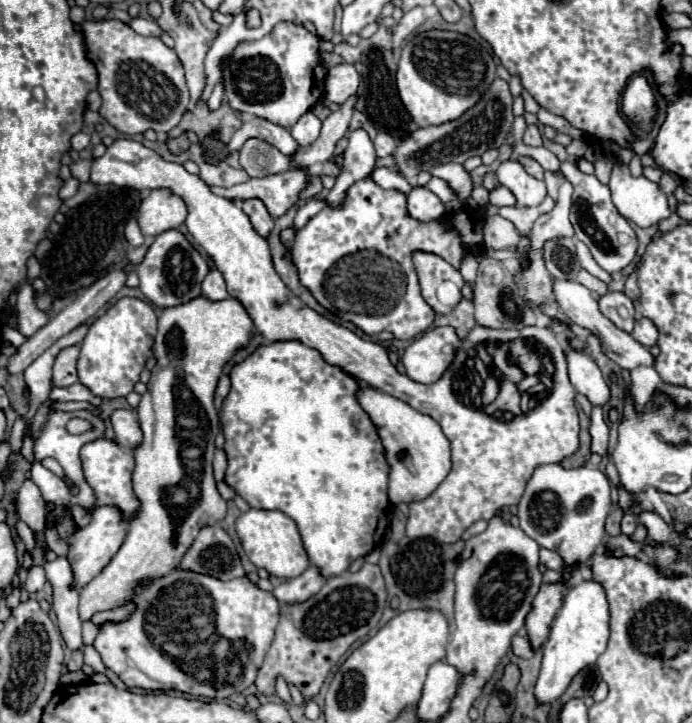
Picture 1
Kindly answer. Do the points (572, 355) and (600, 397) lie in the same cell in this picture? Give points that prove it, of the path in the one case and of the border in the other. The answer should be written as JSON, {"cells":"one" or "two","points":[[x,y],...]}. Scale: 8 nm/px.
{"cells":"one","points":[[580,378]]}

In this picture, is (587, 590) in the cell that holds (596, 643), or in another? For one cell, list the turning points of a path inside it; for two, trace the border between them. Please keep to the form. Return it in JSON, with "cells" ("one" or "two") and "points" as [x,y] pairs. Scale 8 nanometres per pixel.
{"cells":"one","points":[[585,619]]}

